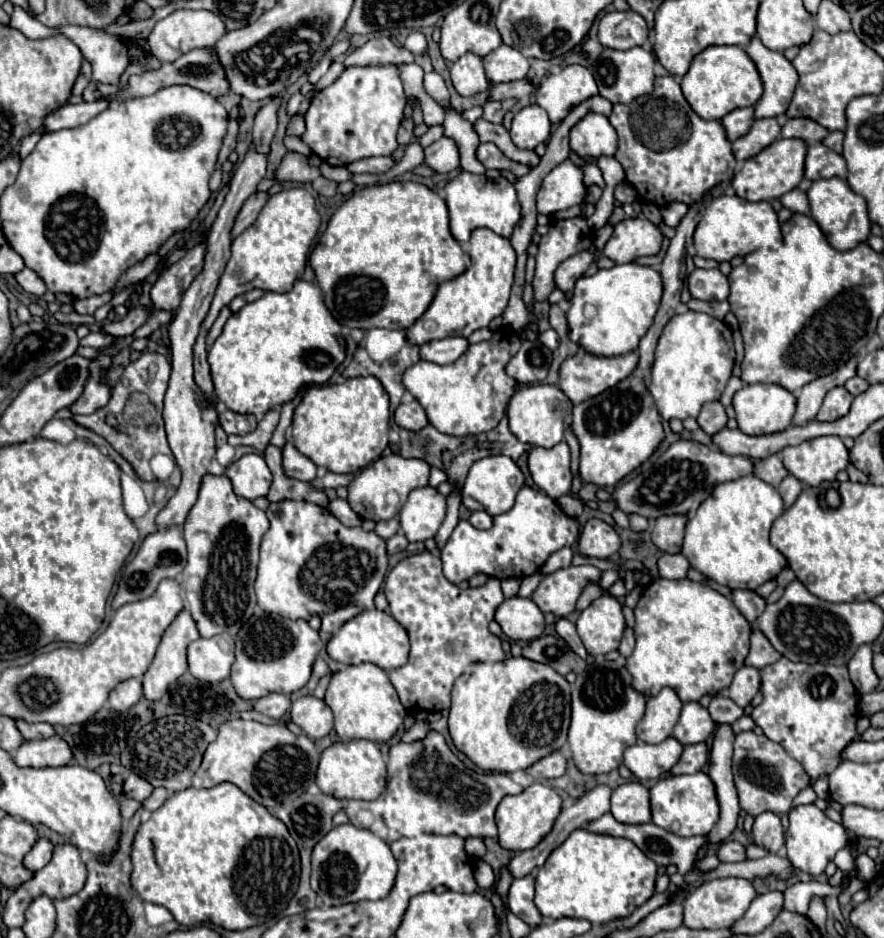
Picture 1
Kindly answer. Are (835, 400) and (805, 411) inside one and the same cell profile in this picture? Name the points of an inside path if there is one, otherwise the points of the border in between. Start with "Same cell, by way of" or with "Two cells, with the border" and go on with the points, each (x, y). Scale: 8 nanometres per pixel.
Two cells, with the border (816, 419), (827, 392), (837, 386), (844, 385)

